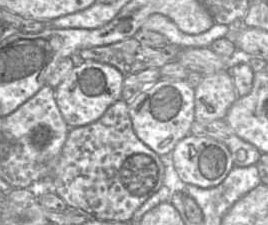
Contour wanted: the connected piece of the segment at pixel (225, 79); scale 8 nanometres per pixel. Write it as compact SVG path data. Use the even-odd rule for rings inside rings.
M228 71L204 76L194 90L194 115L198 121L224 120L228 110L238 98Z

